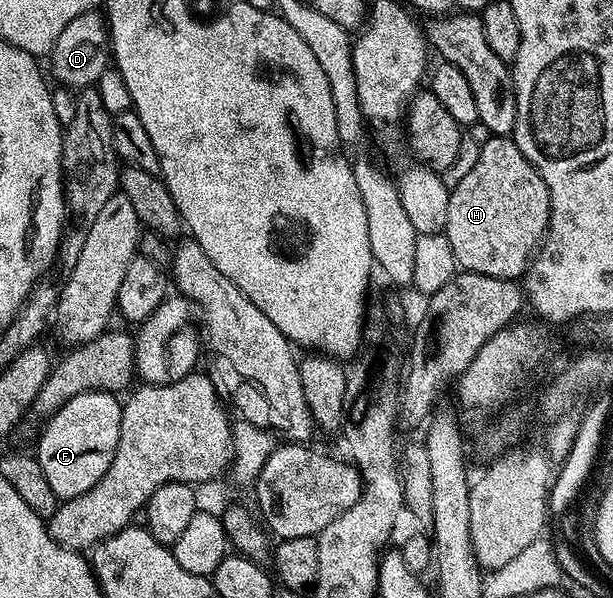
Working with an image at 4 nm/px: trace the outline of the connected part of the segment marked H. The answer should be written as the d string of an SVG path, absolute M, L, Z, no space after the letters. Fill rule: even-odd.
M489 135L464 177L451 185L443 235L463 271L516 280L548 231L550 196L546 182L507 136Z

